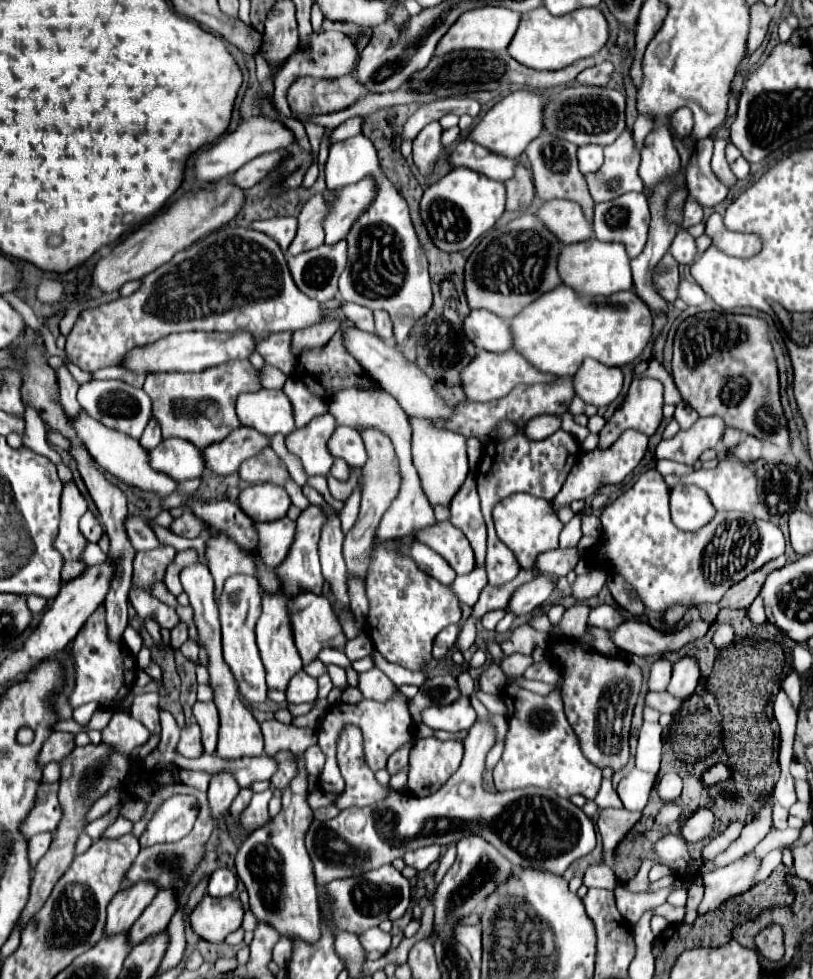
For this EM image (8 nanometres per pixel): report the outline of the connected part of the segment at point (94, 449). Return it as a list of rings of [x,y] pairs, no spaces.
[[[81,409],[75,417],[67,415],[67,421],[71,423],[73,431],[77,431],[77,437],[81,443],[85,443],[85,449],[93,455],[93,461],[107,473],[115,475],[121,483],[129,485],[129,487],[137,487],[141,491],[149,491],[149,493],[157,493],[159,497],[169,497],[171,493],[177,491],[177,481],[151,469],[149,465],[149,451],[145,451],[137,439],[131,439],[125,433],[119,433],[115,429],[103,427],[103,423],[99,423],[97,419],[89,419],[89,415]]]

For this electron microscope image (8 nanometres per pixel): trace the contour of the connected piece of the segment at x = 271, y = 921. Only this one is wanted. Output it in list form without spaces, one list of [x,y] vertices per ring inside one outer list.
[[[303,755],[297,757],[297,775],[283,789],[283,809],[265,827],[249,835],[235,857],[237,875],[247,887],[249,907],[259,923],[275,927],[281,937],[303,939],[305,943],[317,943],[321,939],[321,911],[317,905],[315,873],[307,855],[303,837],[313,821],[313,809],[307,803],[307,769],[303,767]]]

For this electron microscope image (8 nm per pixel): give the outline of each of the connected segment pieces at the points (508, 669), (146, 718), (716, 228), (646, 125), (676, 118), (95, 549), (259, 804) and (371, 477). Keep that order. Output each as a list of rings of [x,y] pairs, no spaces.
[[[513,653],[509,657],[505,657],[501,661],[501,669],[507,677],[521,677],[525,667],[529,667],[533,663],[531,655],[523,655],[523,653]]]
[[[156,692],[138,695],[129,707],[129,715],[141,721],[151,733],[159,733],[159,697]]]
[[[713,213],[707,219],[705,233],[713,239],[713,245],[717,245],[719,249],[723,249],[727,255],[733,255],[733,257],[747,259],[751,255],[757,255],[763,247],[763,243],[759,241],[757,235],[737,233],[737,231],[727,229],[723,223],[723,215],[719,215],[719,213]]]
[[[639,115],[637,121],[635,121],[635,127],[633,127],[633,139],[635,139],[635,149],[641,151],[643,143],[645,143],[645,137],[651,133],[651,127],[653,127],[653,121]]]
[[[683,107],[683,109],[679,109],[679,111],[675,111],[675,115],[673,115],[673,129],[683,137],[683,135],[687,135],[689,131],[691,131],[691,127],[693,127],[693,115],[691,115],[691,109],[687,109],[687,107]]]
[[[89,543],[83,551],[83,561],[88,563],[89,566],[99,565],[107,559],[107,555],[101,549],[97,543]]]
[[[271,789],[253,795],[249,807],[243,811],[243,823],[245,823],[247,827],[253,827],[253,829],[255,829],[255,827],[261,825],[261,823],[265,825],[265,821],[267,821],[267,817],[269,817],[269,813],[267,813],[267,803],[269,803],[271,797],[273,797]]]
[[[365,427],[365,429],[359,429],[359,431],[361,431],[361,437],[365,441],[365,449],[367,449],[369,459],[367,459],[367,463],[363,467],[365,483],[363,483],[363,499],[361,499],[359,519],[357,519],[357,523],[351,529],[355,541],[347,541],[343,545],[343,557],[347,561],[347,569],[353,575],[363,577],[365,571],[367,571],[367,565],[369,565],[367,557],[369,557],[369,551],[371,551],[371,545],[373,545],[375,531],[379,527],[379,521],[381,521],[383,513],[387,511],[391,501],[397,497],[399,485],[401,485],[401,477],[399,477],[399,469],[397,469],[397,461],[395,461],[395,451],[393,451],[391,439],[385,433],[381,433],[379,429],[373,429],[373,427]]]

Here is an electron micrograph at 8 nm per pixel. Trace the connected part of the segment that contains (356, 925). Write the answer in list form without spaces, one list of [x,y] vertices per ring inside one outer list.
[[[383,865],[375,871],[367,871],[363,875],[347,879],[335,879],[327,885],[327,889],[335,901],[333,907],[339,927],[357,935],[363,933],[367,927],[379,925],[385,919],[389,921],[399,919],[411,903],[411,885],[393,865]]]

